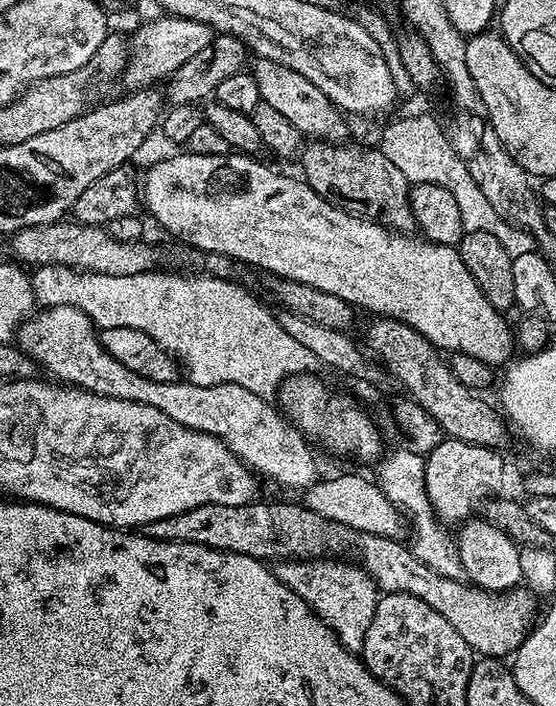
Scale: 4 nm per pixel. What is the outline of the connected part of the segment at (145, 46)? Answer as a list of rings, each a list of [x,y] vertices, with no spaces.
[[[171,14],[161,15],[160,19],[147,21],[139,26],[141,28],[133,34],[132,40],[130,36],[130,63],[126,68],[126,79],[136,90],[155,85],[155,80],[167,81],[172,73],[190,62],[190,58],[194,58],[198,50],[210,46],[214,35],[209,24]]]

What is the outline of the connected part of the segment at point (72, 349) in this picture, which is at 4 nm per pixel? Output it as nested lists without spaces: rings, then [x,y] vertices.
[[[54,305],[29,316],[18,333],[18,344],[41,369],[49,368],[57,381],[85,388],[99,396],[154,406],[190,430],[218,437],[257,477],[265,476],[276,484],[299,490],[311,488],[318,479],[316,460],[308,449],[309,441],[275,407],[272,409],[265,397],[237,384],[198,386],[183,379],[154,382],[148,376],[141,376],[118,362],[101,346],[96,325],[74,306]]]

